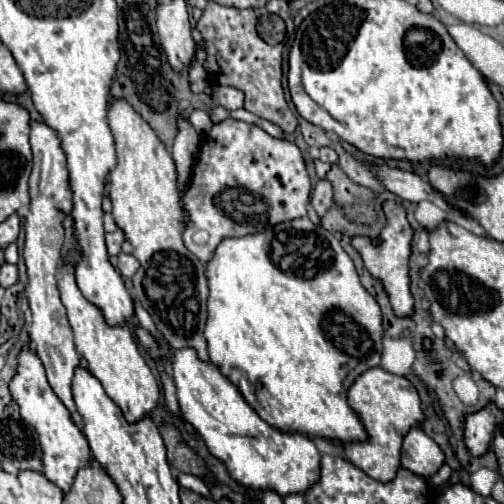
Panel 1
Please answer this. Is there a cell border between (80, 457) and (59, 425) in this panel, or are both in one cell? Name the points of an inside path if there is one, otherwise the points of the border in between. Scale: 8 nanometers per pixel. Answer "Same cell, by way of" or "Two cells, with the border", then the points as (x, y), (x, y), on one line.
Same cell, by way of (68, 441)

